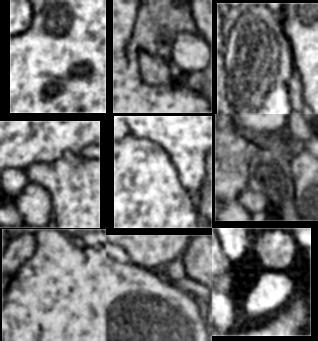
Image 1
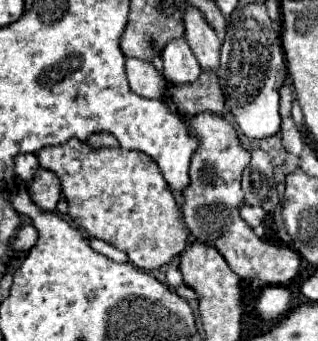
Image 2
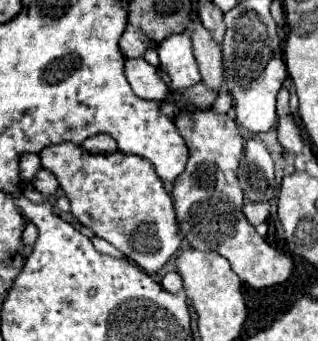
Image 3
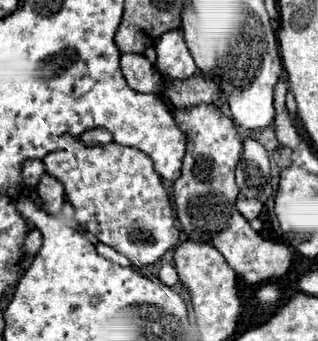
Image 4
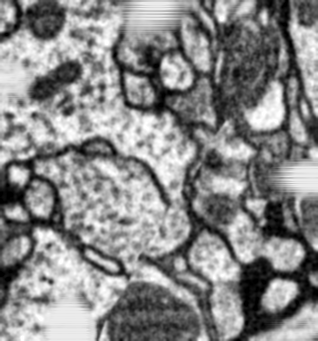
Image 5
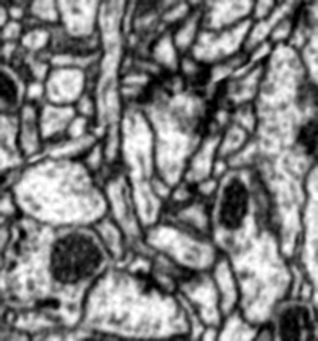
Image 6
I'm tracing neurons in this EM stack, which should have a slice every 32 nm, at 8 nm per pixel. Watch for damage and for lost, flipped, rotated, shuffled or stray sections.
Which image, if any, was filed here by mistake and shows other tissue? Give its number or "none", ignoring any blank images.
6

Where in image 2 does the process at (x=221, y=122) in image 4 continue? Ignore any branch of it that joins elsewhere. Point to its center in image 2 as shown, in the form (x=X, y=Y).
(x=211, y=211)

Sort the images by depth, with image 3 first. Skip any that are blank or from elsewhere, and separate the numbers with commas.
3, 4, 2, 5, 1

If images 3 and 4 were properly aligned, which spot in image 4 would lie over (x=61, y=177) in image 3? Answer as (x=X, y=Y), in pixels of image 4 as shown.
(x=66, y=183)

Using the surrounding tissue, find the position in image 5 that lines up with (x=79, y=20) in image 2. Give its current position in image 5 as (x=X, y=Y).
(x=74, y=30)

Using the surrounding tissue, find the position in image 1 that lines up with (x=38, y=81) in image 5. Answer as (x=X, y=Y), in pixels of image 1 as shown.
(x=50, y=79)

